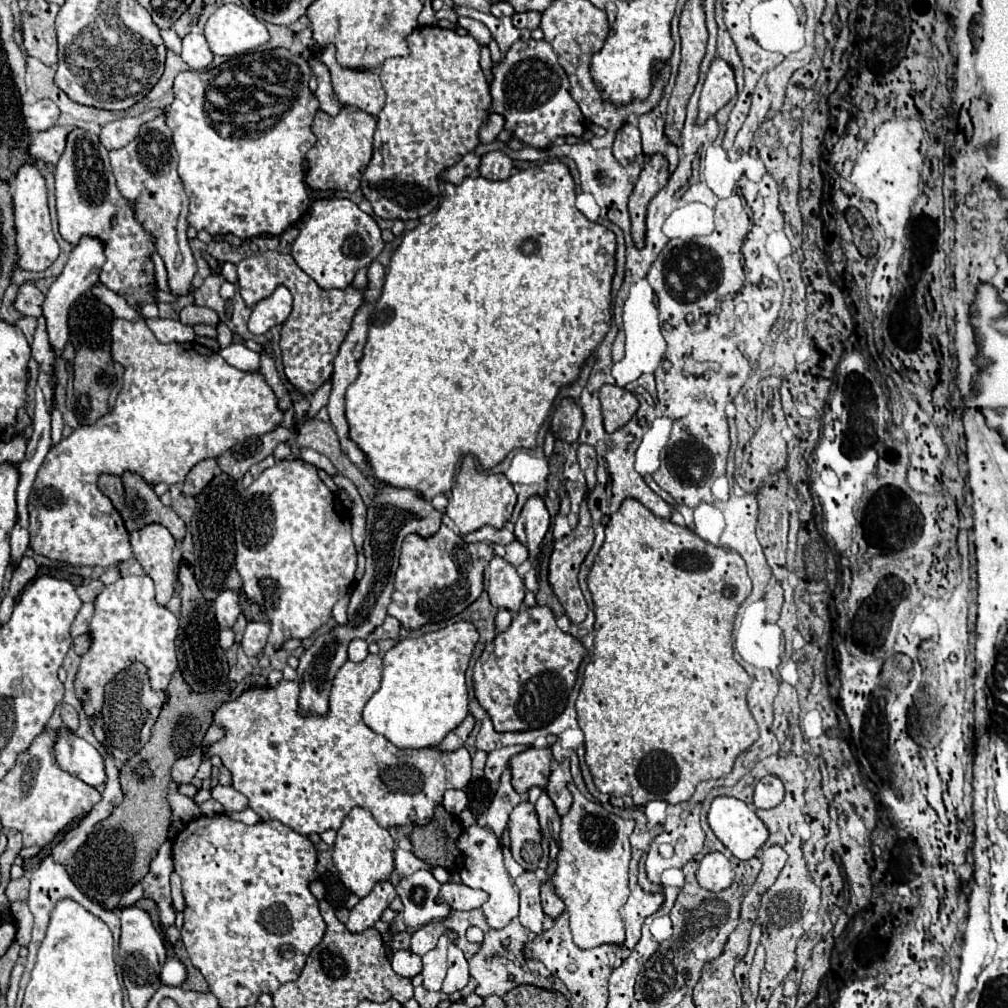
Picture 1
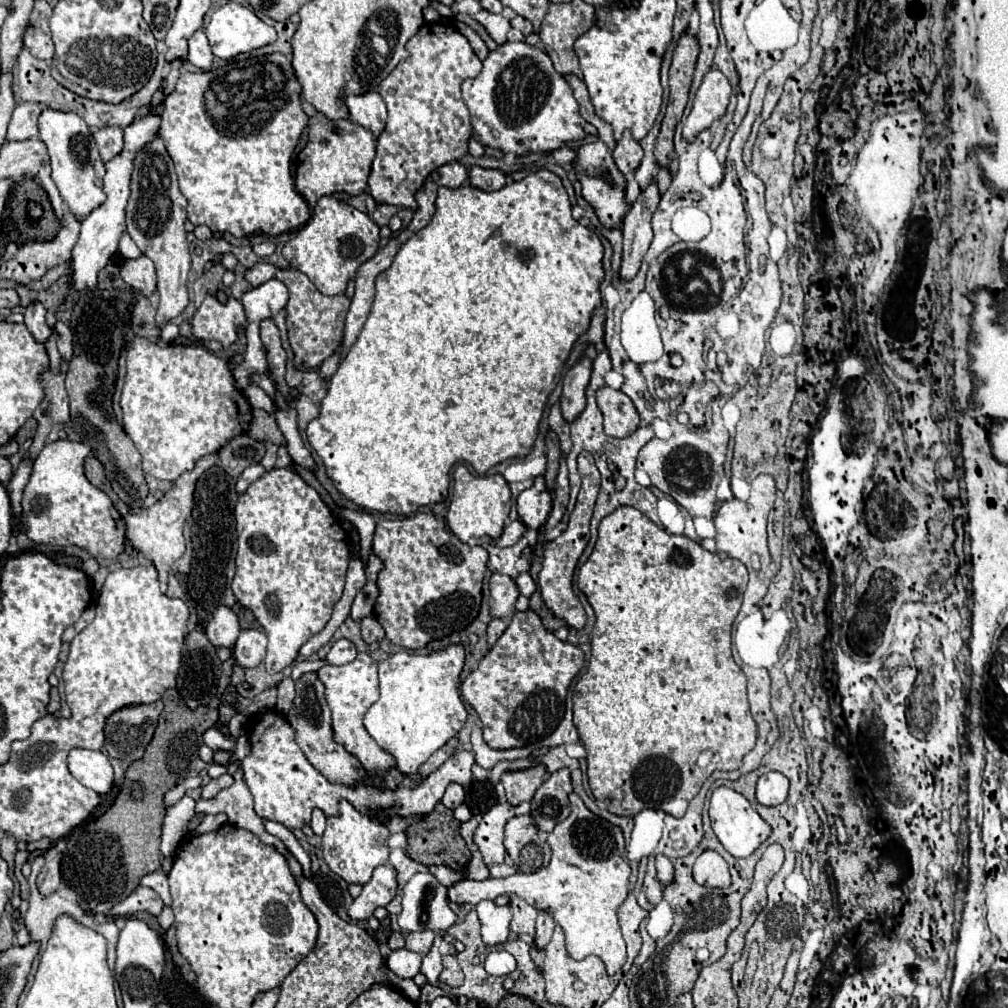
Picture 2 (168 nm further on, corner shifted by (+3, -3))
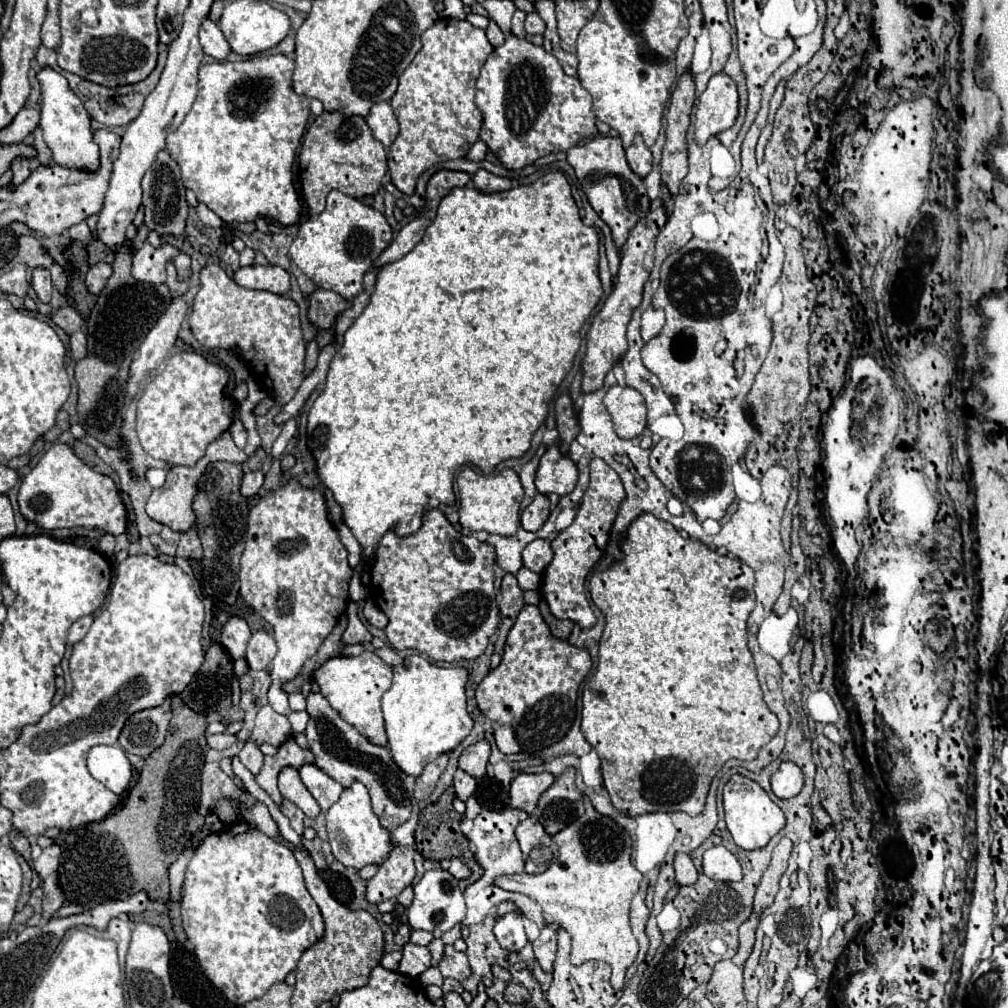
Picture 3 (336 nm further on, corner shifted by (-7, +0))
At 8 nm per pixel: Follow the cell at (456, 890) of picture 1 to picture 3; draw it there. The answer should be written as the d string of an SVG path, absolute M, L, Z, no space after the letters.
M584 797L584 815L578 817L572 825L562 829L552 837L552 841L558 845L558 861L550 865L540 875L528 875L528 873L516 873L516 875L502 875L496 879L496 885L506 891L524 893L530 899L534 899L546 913L550 921L566 929L572 937L572 965L582 965L590 959L606 961L612 967L610 983L614 989L622 989L624 985L624 973L634 963L638 953L638 941L632 935L628 913L630 913L630 901L638 891L638 885L642 881L642 873L632 865L630 861L630 849L632 841L630 835L618 827L612 819L600 815L588 797Z

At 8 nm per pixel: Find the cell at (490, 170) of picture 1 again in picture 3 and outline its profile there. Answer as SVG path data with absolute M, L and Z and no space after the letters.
M478 169L474 173L474 177L472 177L472 183L482 193L498 193L498 191L508 191L512 187L510 185L510 179L496 177L496 175L488 173L486 169Z

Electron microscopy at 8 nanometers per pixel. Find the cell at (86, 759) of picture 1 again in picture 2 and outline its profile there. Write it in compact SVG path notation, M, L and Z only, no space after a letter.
M72 748L68 754L68 770L80 784L98 794L106 794L112 788L114 772L108 756L102 752Z

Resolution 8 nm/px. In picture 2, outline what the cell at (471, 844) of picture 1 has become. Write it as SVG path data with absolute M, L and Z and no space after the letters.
M480 902L476 906L478 918L482 922L482 940L488 946L496 946L506 942L508 934L510 934L510 906L496 906L494 902Z

